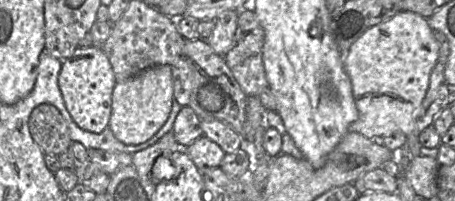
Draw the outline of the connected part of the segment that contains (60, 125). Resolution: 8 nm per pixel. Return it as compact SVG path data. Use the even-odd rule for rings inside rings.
M52 104L37 105L29 115L28 127L33 140L45 154L58 156L71 146L67 123Z

